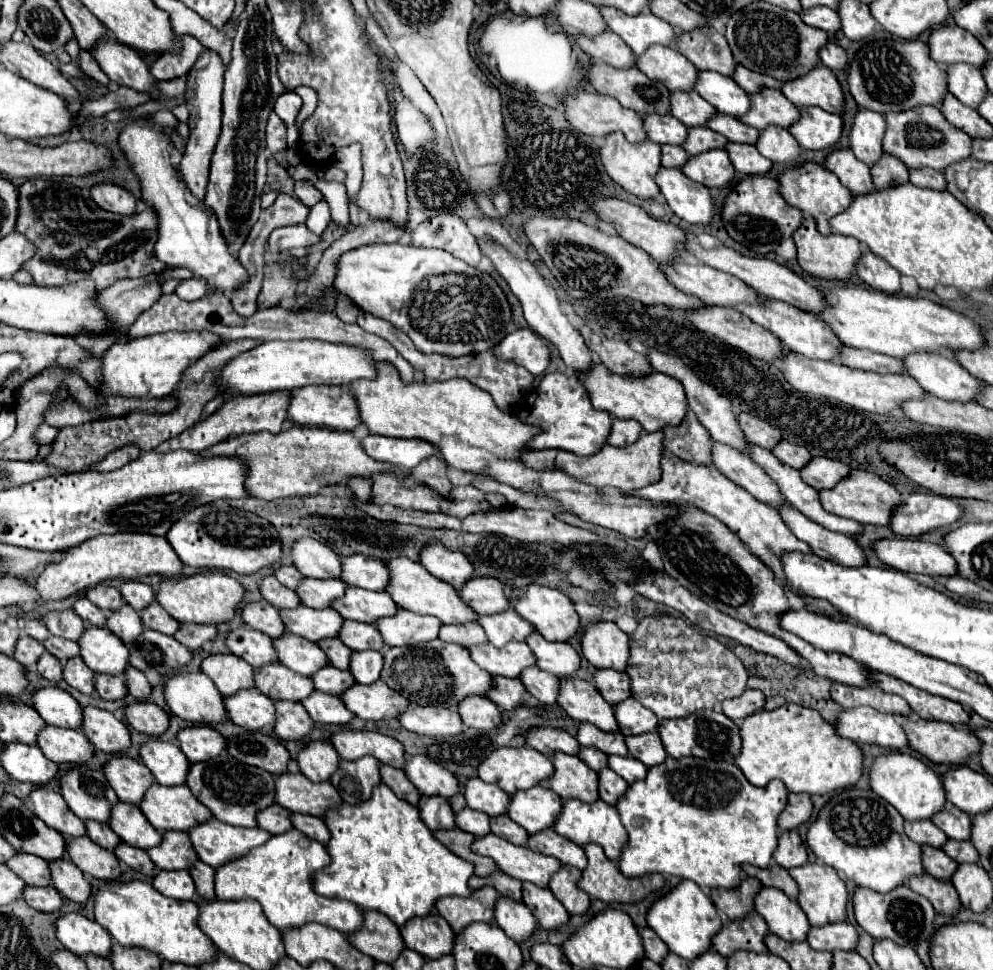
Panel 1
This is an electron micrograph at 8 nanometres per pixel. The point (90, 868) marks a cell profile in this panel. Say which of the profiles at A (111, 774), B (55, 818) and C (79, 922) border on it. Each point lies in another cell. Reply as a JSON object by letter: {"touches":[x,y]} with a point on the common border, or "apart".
{"A":"apart","B":{"touches":[75,837]},"C":"apart"}

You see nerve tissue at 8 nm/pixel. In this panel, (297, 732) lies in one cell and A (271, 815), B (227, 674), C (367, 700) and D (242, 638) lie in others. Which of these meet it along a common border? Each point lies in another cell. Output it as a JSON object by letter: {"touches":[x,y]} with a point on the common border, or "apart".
{"A":"apart","B":"apart","C":"apart","D":"apart"}

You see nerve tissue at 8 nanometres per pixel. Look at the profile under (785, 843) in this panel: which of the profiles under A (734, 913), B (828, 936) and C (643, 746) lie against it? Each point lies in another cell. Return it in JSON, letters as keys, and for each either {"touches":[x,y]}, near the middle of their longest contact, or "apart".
{"A":"apart","B":"apart","C":"apart"}

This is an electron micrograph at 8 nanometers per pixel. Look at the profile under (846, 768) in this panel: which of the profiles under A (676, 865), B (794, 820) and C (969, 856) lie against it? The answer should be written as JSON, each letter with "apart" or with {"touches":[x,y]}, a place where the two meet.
{"A":{"touches":[758,786]},"B":{"touches":[799,791]},"C":"apart"}

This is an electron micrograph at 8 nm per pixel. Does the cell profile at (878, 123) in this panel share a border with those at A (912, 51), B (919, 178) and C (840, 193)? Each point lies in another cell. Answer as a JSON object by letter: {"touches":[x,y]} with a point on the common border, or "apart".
{"A":{"touches":[872,110]},"B":"apart","C":"apart"}

